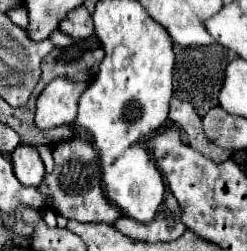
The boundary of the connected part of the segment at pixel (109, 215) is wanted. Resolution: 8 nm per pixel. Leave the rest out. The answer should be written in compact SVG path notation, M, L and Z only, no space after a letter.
M74 138L70 142L62 142L54 148L54 162L56 168L52 174L46 174L38 190L42 194L50 194L54 198L54 210L66 218L78 222L106 222L114 224L122 212L104 196L102 190L102 172L100 172L100 158L94 146L86 140Z

